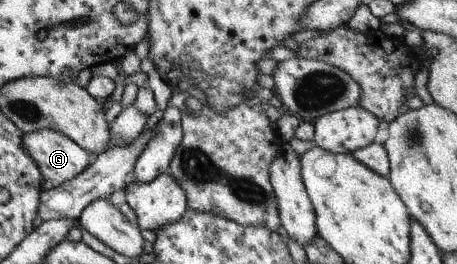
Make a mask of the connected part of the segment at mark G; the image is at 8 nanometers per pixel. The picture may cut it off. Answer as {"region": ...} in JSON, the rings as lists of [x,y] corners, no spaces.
{"region":[[[42,128],[39,131],[31,131],[29,134],[22,133],[20,140],[21,148],[31,157],[38,168],[40,175],[50,180],[50,186],[56,187],[66,183],[77,176],[91,161],[92,156],[85,152],[78,144],[70,138],[62,135],[58,130]]]}

